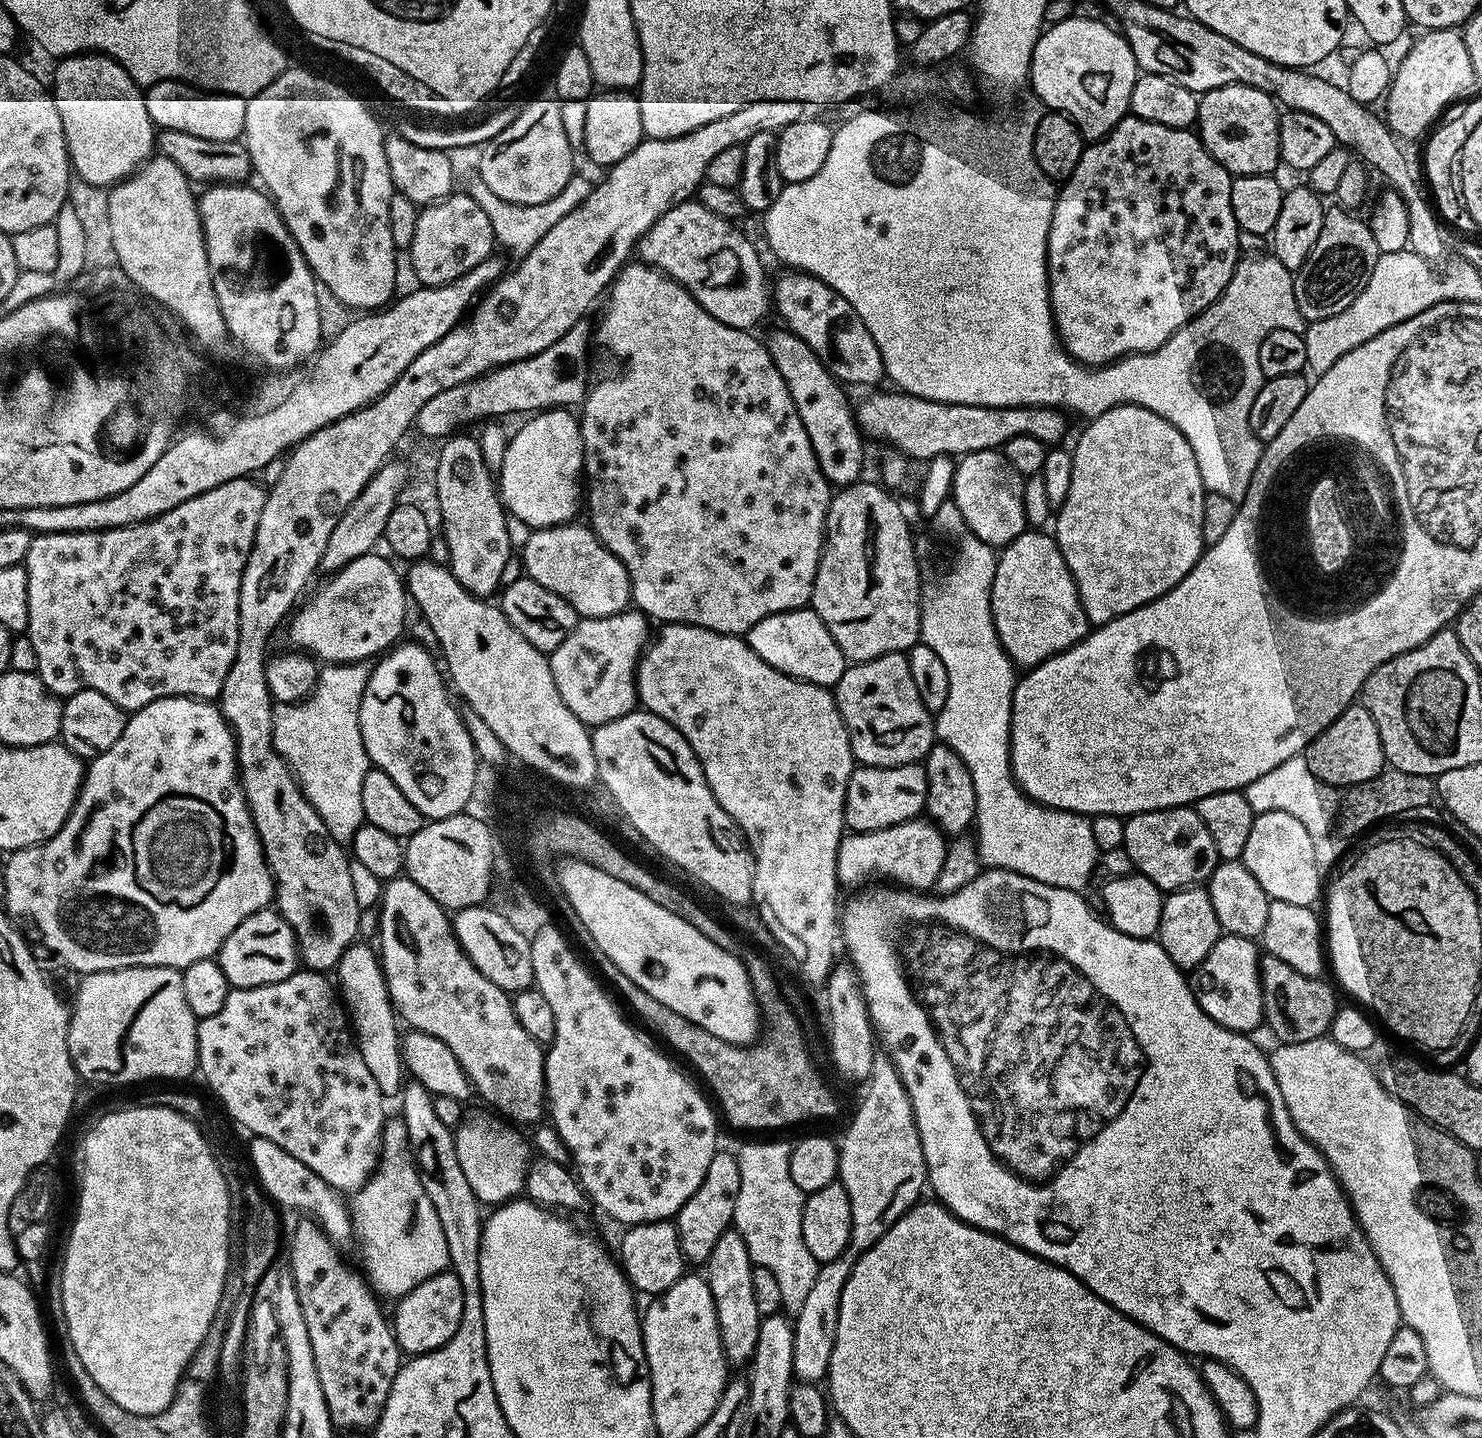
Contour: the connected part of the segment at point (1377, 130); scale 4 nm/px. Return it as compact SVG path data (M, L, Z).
M1252 54L1252 60L1256 60L1256 64L1196 64L1196 84L1218 84L1222 87L1222 82L1228 83L1228 80L1240 78L1244 80L1244 85L1262 90L1285 109L1312 114L1322 119L1341 147L1346 147L1353 153L1358 152L1359 159L1367 167L1376 167L1391 183L1389 185L1403 198L1410 218L1409 247L1426 261L1437 263L1436 260L1446 252L1437 215L1427 197L1416 194L1417 188L1414 188L1406 164L1402 160L1403 147L1398 144L1400 142L1387 123L1372 113L1367 105L1351 98L1343 85L1338 86L1305 69L1282 67L1260 55Z

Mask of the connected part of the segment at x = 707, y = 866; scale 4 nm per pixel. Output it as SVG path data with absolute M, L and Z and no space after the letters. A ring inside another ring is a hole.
M633 710L622 718L614 718L591 729L594 762L603 791L618 802L624 815L652 844L657 853L689 872L700 884L705 884L716 896L729 900L732 906L752 904L752 854L736 821L722 810L704 777L704 768L684 735L670 722L647 710Z

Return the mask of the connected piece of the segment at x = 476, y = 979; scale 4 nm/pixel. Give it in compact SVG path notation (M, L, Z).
M397 878L389 880L383 885L380 893L380 902L378 905L378 913L380 912L380 948L378 947L378 959L381 968L384 970L384 977L388 983L388 996L392 999L392 1003L398 1013L399 1019L408 1023L409 1029L425 1032L434 1038L438 1038L442 1042L446 1042L446 1046L450 1046L450 1054L454 1054L454 1058L458 1058L458 1066L462 1066L462 1070L466 1074L469 1084L472 1085L475 1095L481 1096L485 1100L483 1102L489 1109L495 1110L501 1117L507 1118L509 1121L515 1122L517 1125L522 1124L535 1125L541 1115L546 1112L546 1097L544 1095L544 1053L545 1049L526 1032L515 1014L515 1006L513 997L509 993L504 992L498 986L494 986L494 982L490 982L490 978L486 978L486 974L482 974L482 970L478 970L478 966L474 966L474 962L470 962L470 958L462 950L462 946L456 940L456 934L452 931L452 922L446 909L434 902L434 898L430 898L430 894L426 894L426 890L422 890L422 886L418 886L412 880L407 878Z

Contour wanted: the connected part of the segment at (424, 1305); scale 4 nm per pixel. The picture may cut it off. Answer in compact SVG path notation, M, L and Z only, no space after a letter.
M450 1270L439 1272L399 1297L397 1304L400 1305L396 1308L396 1320L394 1316L394 1331L401 1353L432 1352L450 1339L454 1330L458 1330L462 1318L462 1282L458 1282Z

